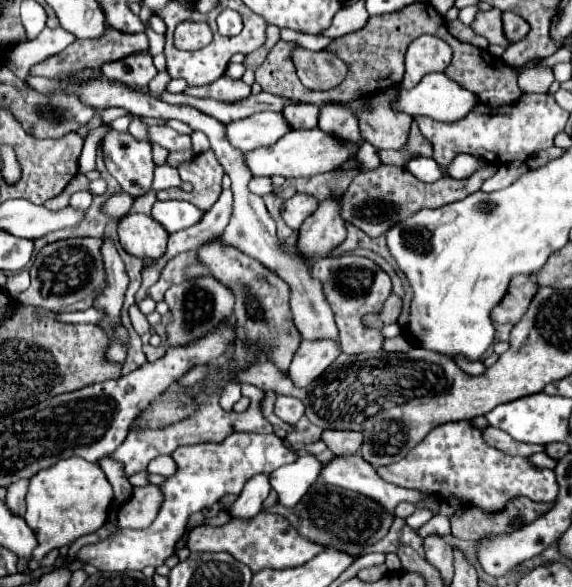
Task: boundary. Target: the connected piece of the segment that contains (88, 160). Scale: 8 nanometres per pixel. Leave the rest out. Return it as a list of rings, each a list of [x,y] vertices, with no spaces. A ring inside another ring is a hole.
[[[102,125],[102,127],[98,127],[98,129],[88,133],[84,149],[82,149],[82,155],[80,155],[80,173],[92,171],[96,167],[96,149],[98,149],[98,141],[102,139],[102,133],[106,131],[106,127],[108,125]]]

